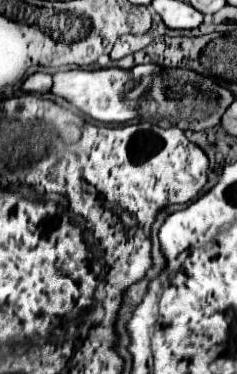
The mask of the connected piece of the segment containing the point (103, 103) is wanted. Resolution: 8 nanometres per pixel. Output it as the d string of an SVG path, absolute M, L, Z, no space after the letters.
M138 65L132 69L72 69L72 71L58 71L52 75L52 89L50 93L64 97L68 103L72 103L78 111L92 117L100 123L126 123L130 119L138 117L138 111L124 105L122 97L132 87L134 81L138 81L144 75L152 75L152 71L160 71L156 65Z

